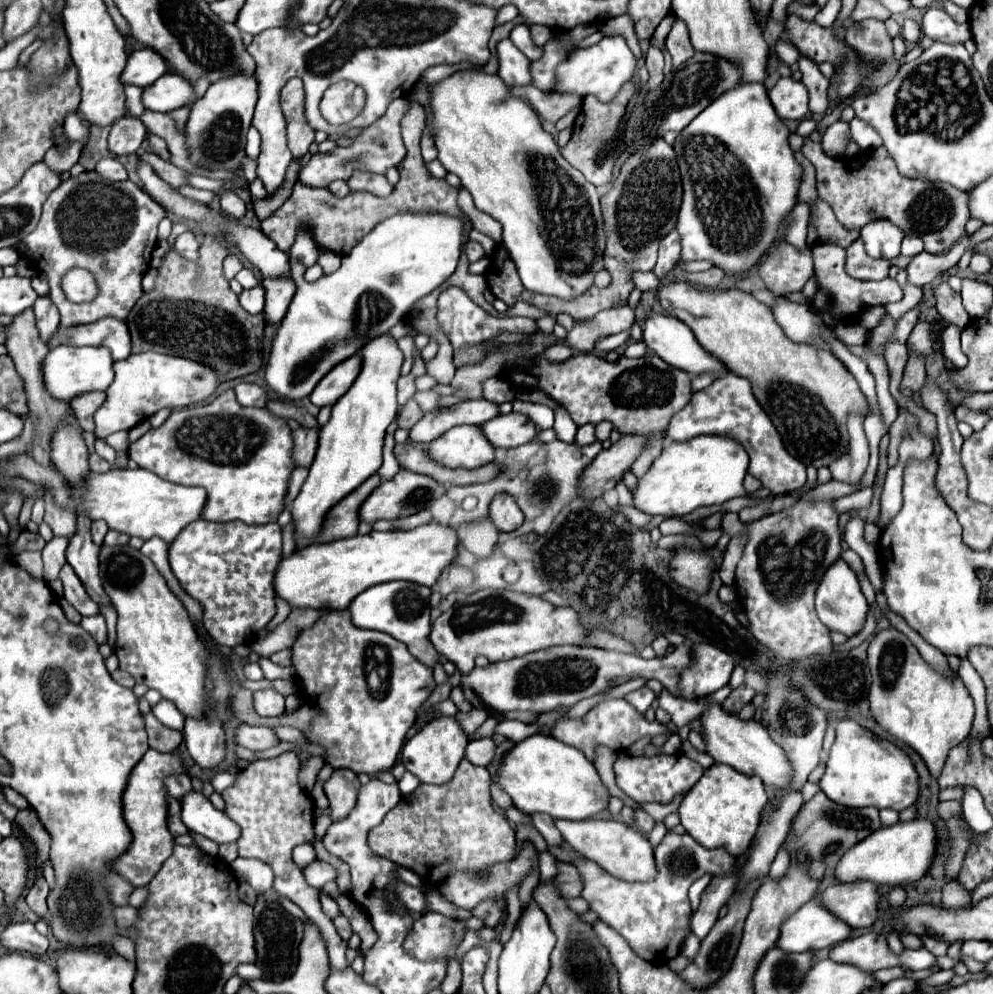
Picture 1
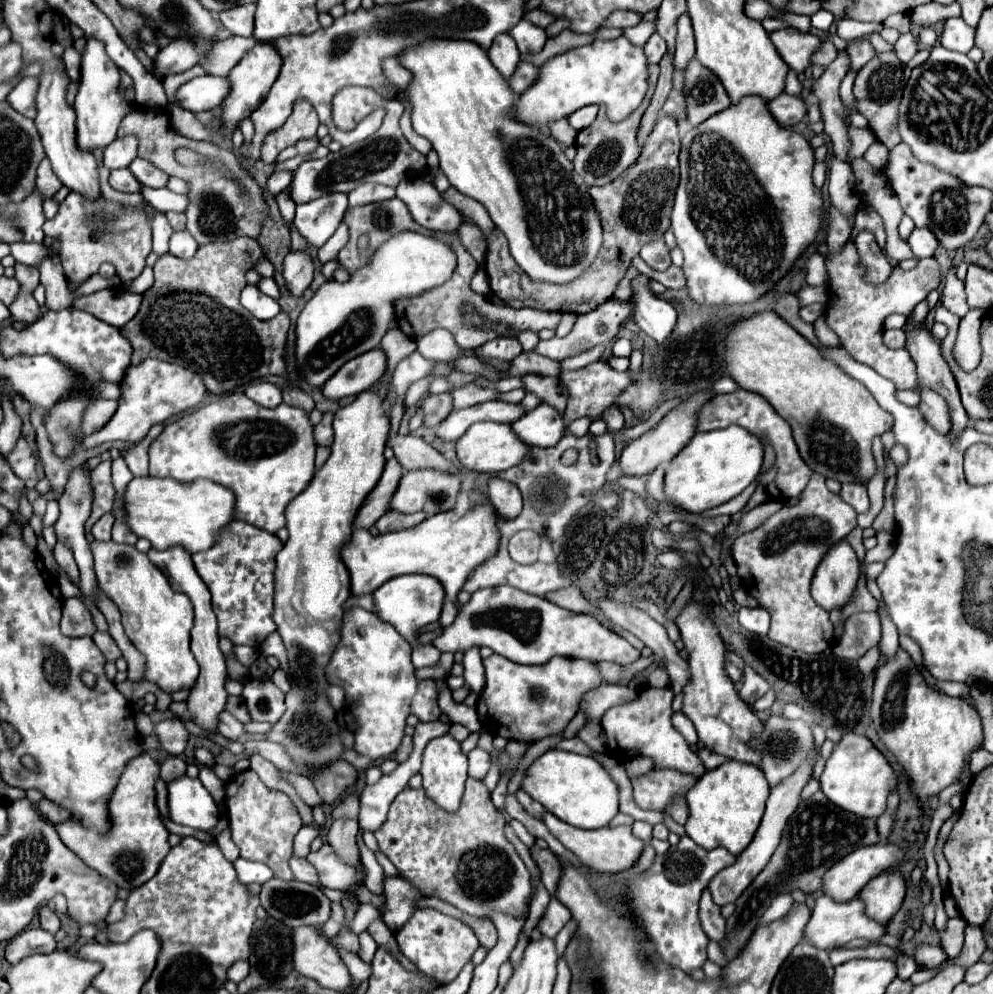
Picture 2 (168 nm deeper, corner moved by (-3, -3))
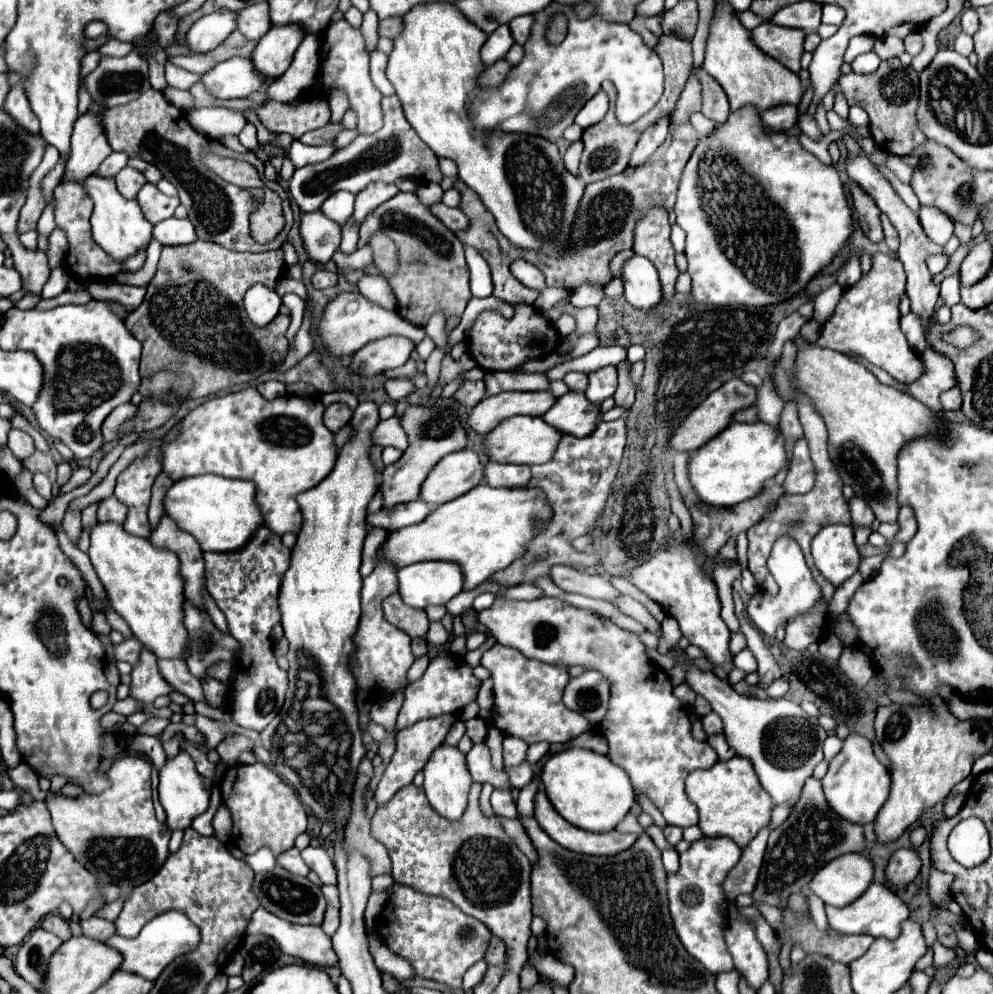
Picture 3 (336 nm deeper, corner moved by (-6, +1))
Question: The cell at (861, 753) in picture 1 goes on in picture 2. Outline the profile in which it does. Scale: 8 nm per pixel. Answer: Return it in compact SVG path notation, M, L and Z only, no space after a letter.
M847 732L841 742L835 744L825 770L819 778L821 792L837 806L865 818L879 818L885 812L885 800L897 790L897 774L893 772L887 758L873 746L873 742L861 734Z

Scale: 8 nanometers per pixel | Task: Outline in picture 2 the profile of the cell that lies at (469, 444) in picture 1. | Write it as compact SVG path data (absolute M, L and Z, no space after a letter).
M477 422L477 424L469 426L465 436L461 436L455 442L455 452L457 452L459 462L465 468L477 470L477 472L501 472L511 466L517 466L525 458L527 450L529 450L529 446L525 446L515 436L515 432L511 430L509 424L497 424L497 422Z

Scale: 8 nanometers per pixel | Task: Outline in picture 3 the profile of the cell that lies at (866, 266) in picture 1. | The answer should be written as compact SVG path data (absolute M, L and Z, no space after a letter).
M852 182L850 192L852 192L852 198L854 198L854 208L858 212L860 228L864 230L864 234L872 242L880 242L884 238L882 224L880 224L880 208L876 206L876 202L858 184Z

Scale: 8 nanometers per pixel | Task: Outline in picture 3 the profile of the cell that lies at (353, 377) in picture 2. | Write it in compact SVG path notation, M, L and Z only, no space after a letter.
M388 336L380 340L372 340L360 352L352 356L352 372L362 376L374 376L382 370L392 370L404 366L412 354L416 344L404 336Z

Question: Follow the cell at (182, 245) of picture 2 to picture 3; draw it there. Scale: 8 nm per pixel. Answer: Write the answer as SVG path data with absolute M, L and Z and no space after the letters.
M168 218L154 226L154 238L164 246L176 246L176 244L192 244L198 240L194 226L188 218Z

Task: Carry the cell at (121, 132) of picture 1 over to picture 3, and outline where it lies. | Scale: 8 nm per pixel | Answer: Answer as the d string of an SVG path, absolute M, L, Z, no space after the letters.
M112 152L98 168L98 174L104 178L114 178L126 166L126 162L128 162L128 156L124 152Z

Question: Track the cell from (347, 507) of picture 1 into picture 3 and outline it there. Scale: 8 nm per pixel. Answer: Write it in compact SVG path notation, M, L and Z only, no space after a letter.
M408 406L406 412L400 418L400 424L404 424L404 432L408 436L408 448L404 450L404 456L384 468L384 508L392 508L400 502L412 502L420 498L420 488L432 470L432 466L438 464L438 460L450 452L464 450L468 444L468 432L458 420L458 414L450 408L436 408L436 406Z

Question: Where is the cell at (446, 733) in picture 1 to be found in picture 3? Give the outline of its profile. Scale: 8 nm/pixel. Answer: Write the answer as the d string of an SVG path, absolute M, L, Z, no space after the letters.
M438 746L428 764L424 766L424 792L428 796L430 806L444 816L446 820L460 820L468 806L468 792L472 786L470 772L466 768L466 756L456 746Z

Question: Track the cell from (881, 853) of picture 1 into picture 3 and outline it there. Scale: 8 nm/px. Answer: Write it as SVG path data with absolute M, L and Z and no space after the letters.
M852 852L848 856L838 856L832 864L820 868L820 872L810 880L810 890L824 904L842 908L866 892L872 876L874 866L870 858Z

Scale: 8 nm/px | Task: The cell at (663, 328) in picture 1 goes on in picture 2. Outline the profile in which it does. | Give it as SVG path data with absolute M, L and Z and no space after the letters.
M643 274L633 280L633 318L637 326L651 340L655 340L655 344L661 344L661 340L667 340L669 332L673 332L673 328L677 326L677 312L667 300L653 296L647 288L647 282L649 278Z

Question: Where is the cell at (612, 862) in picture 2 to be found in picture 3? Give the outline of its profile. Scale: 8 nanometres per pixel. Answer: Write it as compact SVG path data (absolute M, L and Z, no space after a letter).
M542 790L534 796L534 818L554 842L578 854L614 856L624 848L630 848L638 838L636 834L620 834L616 830L596 834L572 826L554 810L554 806L550 804L550 800Z

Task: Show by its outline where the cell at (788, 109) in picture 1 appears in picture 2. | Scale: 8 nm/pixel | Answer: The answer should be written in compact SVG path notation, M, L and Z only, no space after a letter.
M781 92L777 98L769 100L769 112L781 126L795 126L805 120L807 116L807 104L801 96L791 96L787 92Z

